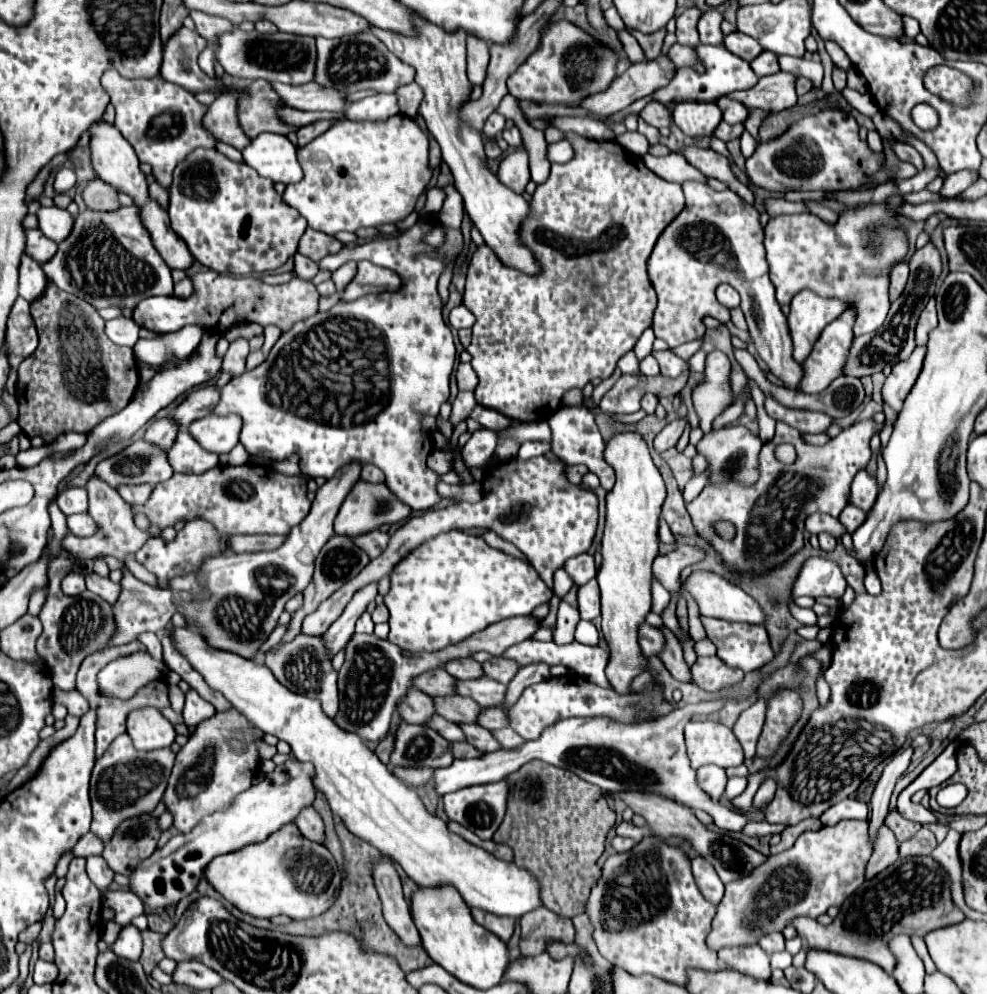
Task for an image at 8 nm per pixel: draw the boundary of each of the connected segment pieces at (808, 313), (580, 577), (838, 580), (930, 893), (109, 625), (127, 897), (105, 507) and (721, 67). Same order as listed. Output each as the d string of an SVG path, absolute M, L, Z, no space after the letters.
M803 289L791 301L791 313L787 317L789 331L793 339L793 359L801 363L819 337L819 331L837 319L849 307L843 299L821 297L815 291Z
M581 553L581 555L575 555L575 557L567 559L563 569L569 573L569 577L573 579L573 583L577 587L585 585L589 579L593 579L597 575L595 561L593 561L593 557L589 553Z
M813 555L813 557L805 559L797 579L793 581L789 603L801 595L807 595L813 599L817 599L821 595L829 595L829 597L841 599L845 587L847 587L847 583L845 583L845 577L843 577L841 569L837 567L837 563L833 559Z
M911 857L897 859L891 867L865 881L847 901L843 901L839 915L831 925L821 925L807 917L797 917L791 925L801 939L805 937L809 949L865 959L877 963L883 971L893 973L897 957L891 953L889 943L895 935L925 937L935 929L955 925L963 919L965 915L951 901L947 873L931 857Z
M63 571L61 575L59 573L53 573L53 577L49 579L49 591L47 591L47 601L39 613L39 619L43 623L43 633L41 637L37 639L37 651L39 655L43 655L49 671L51 671L51 677L53 677L53 687L55 689L75 689L75 675L77 675L77 669L81 665L81 661L95 653L99 647L103 647L103 643L107 643L107 639L111 639L111 635L115 633L115 625L113 625L113 619L111 619L111 605L107 601L103 601L99 595L87 591L87 593L81 593L81 595L65 595L61 591L61 579L65 577L67 573Z
M107 889L103 893L103 905L113 909L115 917L113 921L117 925L127 925L135 915L143 913L143 903L131 893L131 891L123 891L123 889Z
M95 477L89 479L87 491L89 491L89 515L97 523L97 533L93 537L87 537L87 539L67 537L65 547L71 547L69 555L73 559L93 559L95 555L111 555L111 557L117 557L119 561L125 563L125 557L129 553L139 551L143 547L143 543L149 539L149 535L135 527L131 505L127 505L123 501L119 491L115 491L113 487L109 487L107 483L103 483L103 481L95 479Z
M697 45L695 51L697 51L699 63L705 67L705 73L699 75L693 67L677 69L673 81L667 87L655 91L651 97L645 97L647 103L651 99L657 99L663 105L667 105L671 101L675 101L675 103L681 103L681 101L717 101L723 95L729 95L729 93L735 93L735 91L745 91L745 89L753 87L759 81L759 77L753 73L749 63L743 61L741 57L729 53L725 47L719 47L719 45Z

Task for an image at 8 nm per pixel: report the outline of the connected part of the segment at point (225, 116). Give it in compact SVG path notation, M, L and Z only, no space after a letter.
M221 95L219 99L215 99L203 115L201 123L215 139L233 145L239 151L243 151L243 147L251 141L239 125L237 103L235 99L231 99L231 95Z

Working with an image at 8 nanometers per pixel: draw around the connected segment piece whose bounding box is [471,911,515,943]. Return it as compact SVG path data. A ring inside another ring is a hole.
M471 911L473 919L483 925L487 931L495 933L501 941L509 941L513 935L513 927L515 927L515 919L511 917L497 917L497 915L487 915L485 911Z

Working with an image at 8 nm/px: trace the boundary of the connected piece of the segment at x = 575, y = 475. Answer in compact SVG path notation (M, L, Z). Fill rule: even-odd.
M569 465L569 467L567 467L567 477L569 477L571 483L575 483L575 485L581 485L585 473L587 473L587 467L583 467L583 465Z

